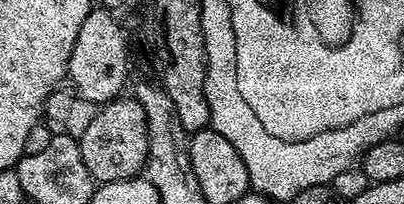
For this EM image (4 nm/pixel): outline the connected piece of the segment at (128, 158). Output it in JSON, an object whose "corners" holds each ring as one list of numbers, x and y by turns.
{"corners":[[119,96,113,102,99,105,91,124,85,129,82,138,78,139,78,147,95,183,119,182,125,178,141,175,148,156,148,124,144,116,144,108,130,96]]}

